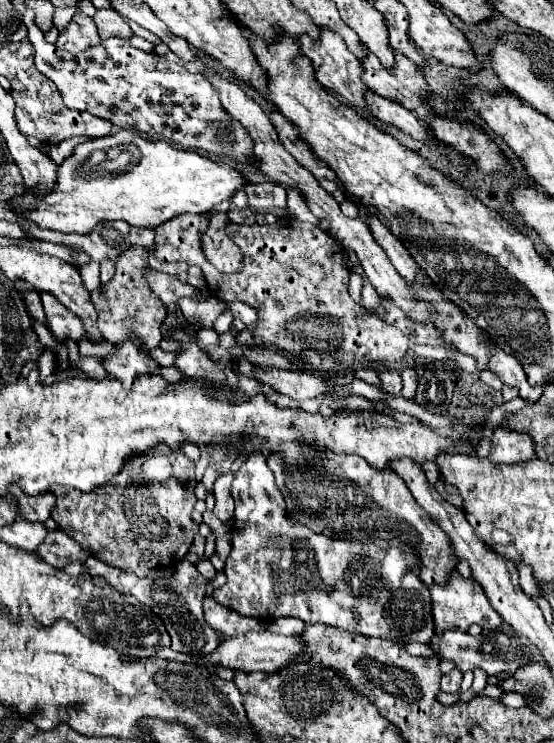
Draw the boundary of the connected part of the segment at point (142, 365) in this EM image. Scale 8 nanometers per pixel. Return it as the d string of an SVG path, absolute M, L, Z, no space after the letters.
M131 340L117 342L115 352L101 358L101 364L113 378L121 380L123 384L131 384L135 376L155 374L159 370L159 364L141 352Z

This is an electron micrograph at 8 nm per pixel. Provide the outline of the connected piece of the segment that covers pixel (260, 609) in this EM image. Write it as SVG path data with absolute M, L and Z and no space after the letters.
M259 452L251 454L243 464L241 468L237 470L235 474L235 480L233 480L233 488L231 488L231 494L233 494L233 500L235 500L235 518L233 518L233 530L231 530L231 552L225 560L225 576L227 576L227 582L221 586L221 588L215 588L213 590L213 598L235 610L237 614L241 616L251 616L251 618L257 618L261 622L267 622L267 620L275 620L275 618L283 618L283 616L293 616L293 618L299 618L303 620L305 624L333 624L341 630L349 630L349 632L357 632L357 634L363 634L363 636L379 636L379 638L389 638L397 644L407 644L407 642L423 642L423 644L429 644L433 634L435 634L435 624L433 624L433 612L431 612L431 594L429 594L429 588L421 582L419 578L419 552L399 540L365 540L365 542L353 542L353 540L333 540L333 538L327 538L323 534L315 534L313 530L301 526L301 524L295 524L289 514L287 514L287 508L285 508L285 500L283 496L279 494L277 486L275 486L275 478L273 478L273 472L267 468L265 464L265 456L261 456Z

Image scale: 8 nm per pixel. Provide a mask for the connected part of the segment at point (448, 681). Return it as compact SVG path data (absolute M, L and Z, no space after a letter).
M455 668L451 674L445 674L445 676L441 678L441 690L443 690L443 692L455 694L455 692L459 692L461 680L463 680L463 674Z

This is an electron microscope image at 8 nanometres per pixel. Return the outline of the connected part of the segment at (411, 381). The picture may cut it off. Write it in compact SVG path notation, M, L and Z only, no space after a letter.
M405 368L401 372L401 378L403 378L403 390L401 390L401 396L403 398L415 398L415 390L417 390L417 372L413 368Z

